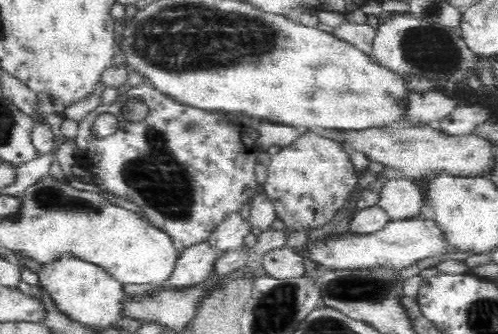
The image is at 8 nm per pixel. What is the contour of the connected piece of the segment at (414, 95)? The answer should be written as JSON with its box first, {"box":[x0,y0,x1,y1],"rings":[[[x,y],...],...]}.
{"box":[404,86,461,128],"rings":[[[435,86],[422,92],[411,91],[409,99],[409,111],[404,122],[414,125],[433,124],[432,126],[435,128],[445,116],[450,115],[455,108],[461,106],[461,103],[453,98],[451,93],[442,87]]]}

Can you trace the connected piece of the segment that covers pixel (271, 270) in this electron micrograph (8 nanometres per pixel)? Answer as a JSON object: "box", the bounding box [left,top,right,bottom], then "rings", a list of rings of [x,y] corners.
{"box":[257,246,306,279],"rings":[[[287,246],[264,252],[257,259],[259,264],[262,264],[262,268],[266,270],[266,275],[274,279],[298,278],[306,272],[304,258]]]}

